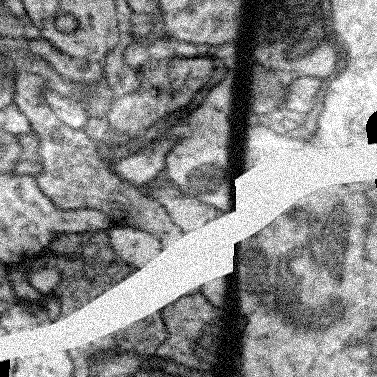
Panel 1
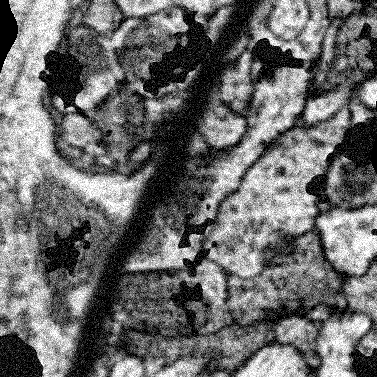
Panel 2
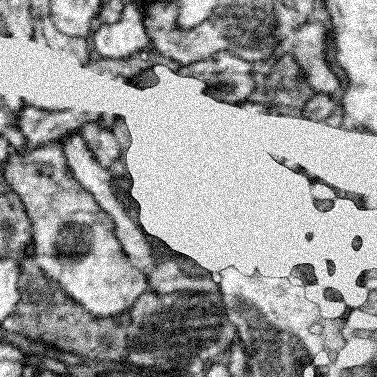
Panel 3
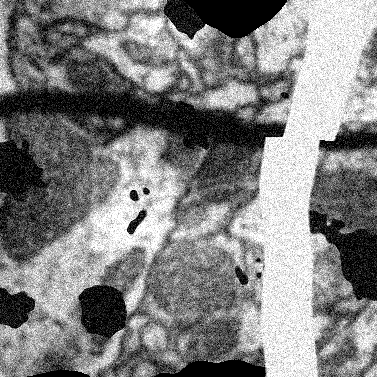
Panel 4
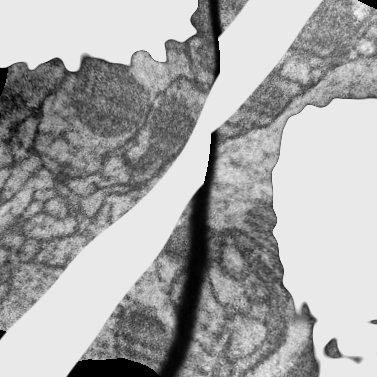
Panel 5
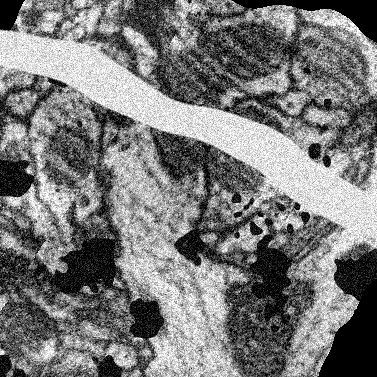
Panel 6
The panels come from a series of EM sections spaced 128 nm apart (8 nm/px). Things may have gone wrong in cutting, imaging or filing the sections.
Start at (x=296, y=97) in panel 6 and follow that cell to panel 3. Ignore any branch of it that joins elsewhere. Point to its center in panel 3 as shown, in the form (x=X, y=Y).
(x=38, y=127)

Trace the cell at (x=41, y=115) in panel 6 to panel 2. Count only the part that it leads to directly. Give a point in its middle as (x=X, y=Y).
(x=280, y=201)

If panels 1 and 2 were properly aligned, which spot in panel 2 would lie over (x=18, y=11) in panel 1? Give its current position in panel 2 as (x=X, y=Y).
(x=341, y=7)

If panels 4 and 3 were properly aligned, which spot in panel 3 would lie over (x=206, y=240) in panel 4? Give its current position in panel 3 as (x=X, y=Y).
(x=170, y=297)

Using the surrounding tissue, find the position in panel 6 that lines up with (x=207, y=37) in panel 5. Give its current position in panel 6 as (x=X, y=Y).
(x=66, y=320)

